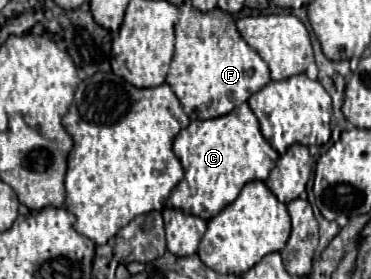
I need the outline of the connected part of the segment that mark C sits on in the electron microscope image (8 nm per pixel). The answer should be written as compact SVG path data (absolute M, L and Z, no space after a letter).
M246 102L224 116L190 122L190 126L180 130L176 136L174 154L184 166L184 178L172 190L166 206L204 220L210 220L222 208L232 204L246 182L266 180L280 158L280 154L262 136L258 118Z

